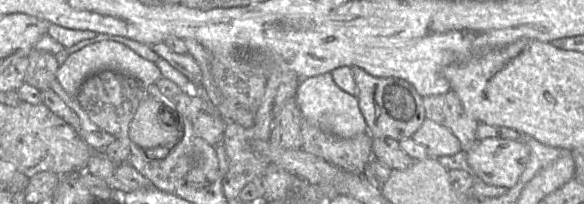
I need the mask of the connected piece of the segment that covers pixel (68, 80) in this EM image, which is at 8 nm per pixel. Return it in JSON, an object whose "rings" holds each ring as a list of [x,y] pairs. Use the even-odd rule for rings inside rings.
{"rings":[[[102,41],[88,45],[73,54],[69,54],[65,62],[59,66],[56,80],[67,93],[76,96],[83,82],[90,75],[102,70],[112,70],[132,77],[144,88],[148,88],[162,77],[155,63],[142,58],[127,46],[115,41]]]}

